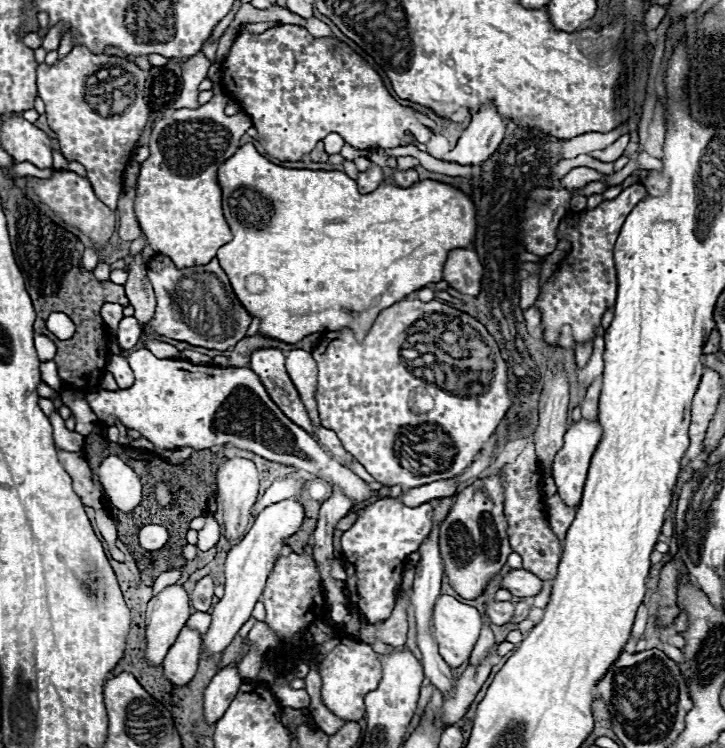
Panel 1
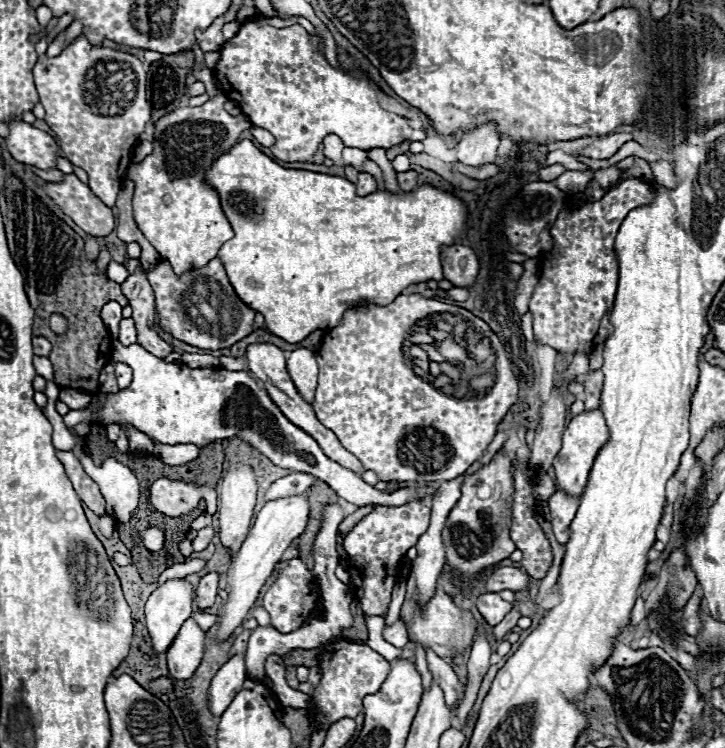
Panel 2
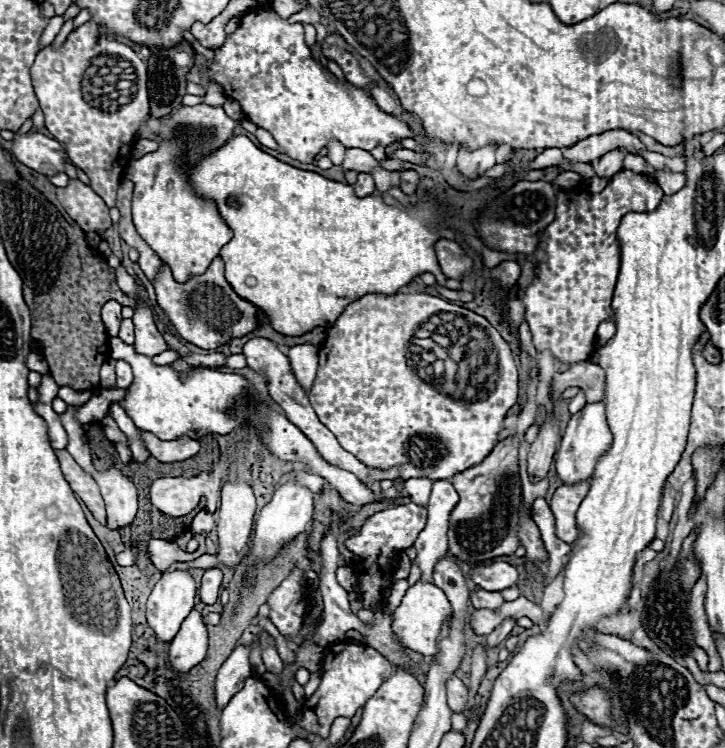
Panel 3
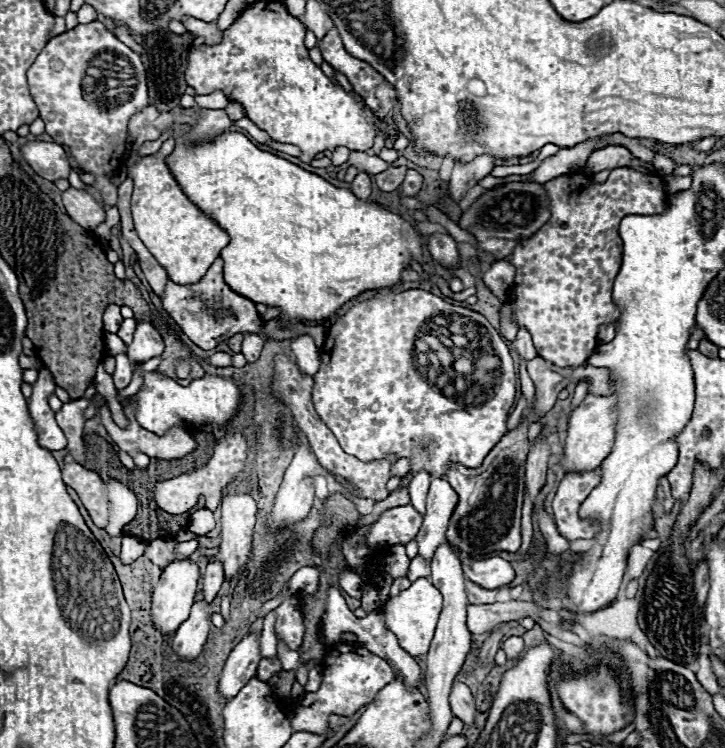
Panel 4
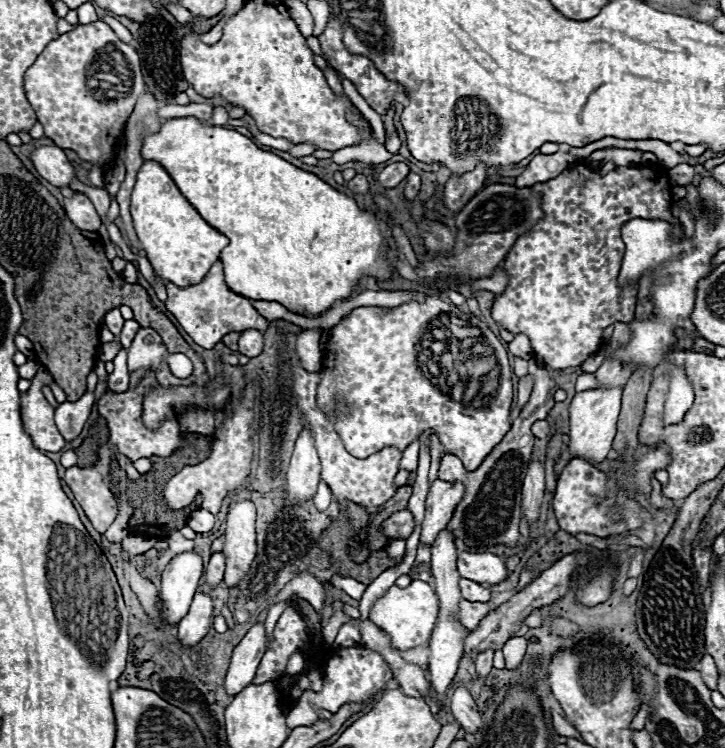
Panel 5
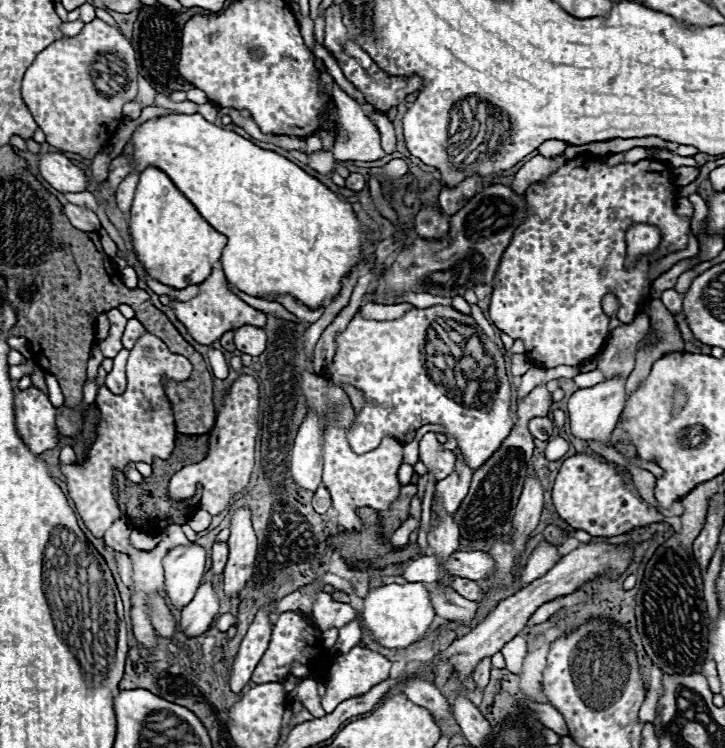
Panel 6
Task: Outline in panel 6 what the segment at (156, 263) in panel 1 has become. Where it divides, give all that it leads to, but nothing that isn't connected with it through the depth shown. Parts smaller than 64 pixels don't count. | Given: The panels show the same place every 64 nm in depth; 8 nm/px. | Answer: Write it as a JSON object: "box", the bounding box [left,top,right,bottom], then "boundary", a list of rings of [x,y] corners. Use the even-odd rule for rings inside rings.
{"box":[170,262,266,346],"boundary":[[[220,262],[214,264],[212,268],[212,274],[208,276],[208,280],[204,280],[204,284],[198,286],[198,294],[186,302],[182,300],[176,300],[172,298],[170,300],[170,308],[174,310],[176,318],[186,326],[188,334],[198,342],[198,344],[204,344],[204,346],[210,346],[214,344],[224,332],[228,330],[236,330],[236,328],[242,328],[244,324],[252,324],[252,326],[258,326],[258,328],[264,328],[266,324],[266,316],[262,312],[258,312],[256,308],[248,306],[244,300],[240,300],[236,294],[232,294],[226,286],[226,278],[224,278],[224,272],[222,272],[222,266]]]}

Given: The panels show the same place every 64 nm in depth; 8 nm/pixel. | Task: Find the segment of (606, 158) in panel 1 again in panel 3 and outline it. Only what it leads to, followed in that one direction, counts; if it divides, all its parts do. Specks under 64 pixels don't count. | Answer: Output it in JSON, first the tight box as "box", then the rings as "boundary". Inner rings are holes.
{"box":[564,130,644,162],"boundary":[[[612,130],[612,132],[604,132],[600,136],[590,136],[586,140],[580,140],[578,144],[566,148],[564,158],[572,160],[572,162],[592,162],[616,148],[628,148],[628,152],[634,154],[636,150],[644,148],[644,144],[630,132]]]}

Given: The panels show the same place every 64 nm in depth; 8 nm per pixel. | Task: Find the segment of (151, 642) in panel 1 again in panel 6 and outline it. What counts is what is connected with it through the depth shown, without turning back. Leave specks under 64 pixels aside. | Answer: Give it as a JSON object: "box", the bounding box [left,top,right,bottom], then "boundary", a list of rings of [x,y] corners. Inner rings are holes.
{"box":[164,546,206,610],"boundary":[[[180,546],[170,550],[164,558],[164,584],[166,600],[182,610],[188,600],[192,600],[196,588],[200,586],[206,566],[206,550],[202,546]]]}

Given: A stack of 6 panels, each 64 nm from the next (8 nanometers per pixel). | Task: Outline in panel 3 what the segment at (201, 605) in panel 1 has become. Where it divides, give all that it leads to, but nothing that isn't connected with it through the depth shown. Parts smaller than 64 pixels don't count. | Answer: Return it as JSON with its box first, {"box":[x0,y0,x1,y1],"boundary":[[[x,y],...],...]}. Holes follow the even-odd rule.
{"box":[200,568,222,606],"boundary":[[[210,568],[204,572],[202,582],[200,582],[200,602],[204,606],[212,606],[218,600],[220,584],[222,584],[222,570]]]}

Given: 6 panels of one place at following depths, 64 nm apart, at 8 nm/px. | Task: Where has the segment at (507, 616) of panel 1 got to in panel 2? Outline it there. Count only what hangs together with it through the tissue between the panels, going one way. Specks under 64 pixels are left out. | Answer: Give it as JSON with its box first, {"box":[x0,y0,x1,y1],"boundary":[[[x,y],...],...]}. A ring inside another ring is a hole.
{"box":[476,592,512,626],"boundary":[[[496,592],[480,596],[478,602],[476,602],[476,606],[478,606],[480,614],[486,618],[486,622],[492,624],[492,626],[500,624],[504,620],[504,616],[512,610],[512,604],[506,602],[506,600],[502,600]]]}

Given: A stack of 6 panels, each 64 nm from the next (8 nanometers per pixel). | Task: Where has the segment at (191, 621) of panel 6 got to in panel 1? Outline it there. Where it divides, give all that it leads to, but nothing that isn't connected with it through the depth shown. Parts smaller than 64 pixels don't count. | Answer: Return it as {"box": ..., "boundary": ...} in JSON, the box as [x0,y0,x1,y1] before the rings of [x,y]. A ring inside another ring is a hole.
{"box":[164,626,200,688],"boundary":[[[186,626],[164,658],[164,676],[172,686],[182,688],[184,684],[188,684],[188,680],[192,680],[198,668],[200,646],[200,632]]]}

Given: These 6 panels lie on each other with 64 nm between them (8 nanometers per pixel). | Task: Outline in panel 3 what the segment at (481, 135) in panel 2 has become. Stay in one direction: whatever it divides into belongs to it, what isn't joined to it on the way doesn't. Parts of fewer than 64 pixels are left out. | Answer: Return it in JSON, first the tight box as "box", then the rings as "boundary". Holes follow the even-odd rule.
{"box":[456,144,496,180],"boundary":[[[488,144],[488,146],[478,148],[478,150],[460,148],[456,166],[466,178],[470,178],[470,180],[480,178],[488,168],[492,168],[496,164],[494,162],[494,150],[496,150],[496,144]]]}

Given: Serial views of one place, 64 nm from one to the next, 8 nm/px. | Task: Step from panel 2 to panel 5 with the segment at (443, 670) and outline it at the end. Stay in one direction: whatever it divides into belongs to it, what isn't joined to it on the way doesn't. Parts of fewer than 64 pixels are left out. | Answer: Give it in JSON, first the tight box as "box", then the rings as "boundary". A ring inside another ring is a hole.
{"box":[450,686,482,732],"boundary":[[[458,686],[452,694],[452,700],[450,700],[450,710],[456,718],[456,722],[466,730],[466,732],[476,732],[482,728],[482,718],[480,718],[480,712],[474,704],[474,698],[470,696],[468,688],[464,686]]]}

